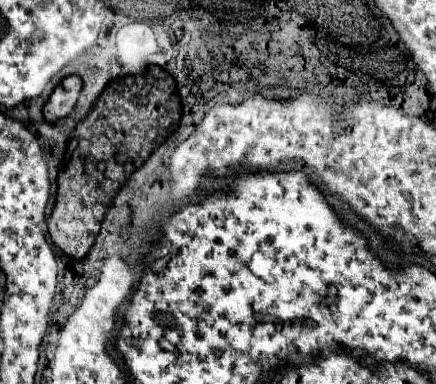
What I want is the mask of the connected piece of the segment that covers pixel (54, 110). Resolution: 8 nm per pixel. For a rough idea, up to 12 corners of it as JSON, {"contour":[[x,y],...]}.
{"contour":[[79,76],[65,78],[49,96],[47,122],[67,118],[81,92]]}

